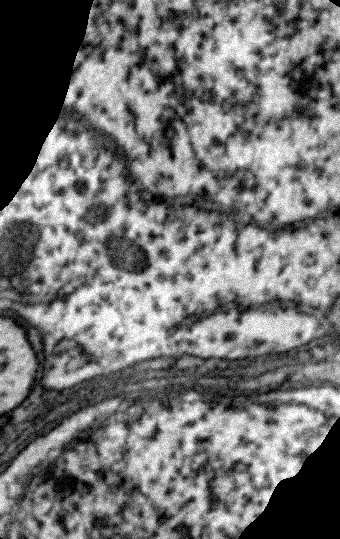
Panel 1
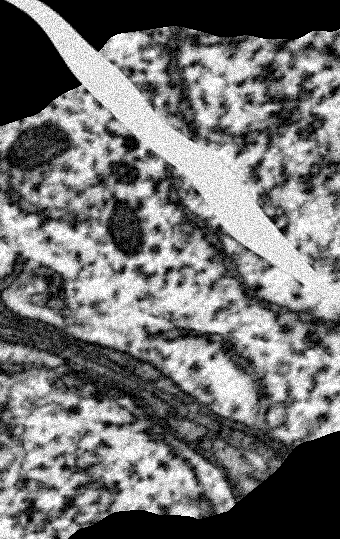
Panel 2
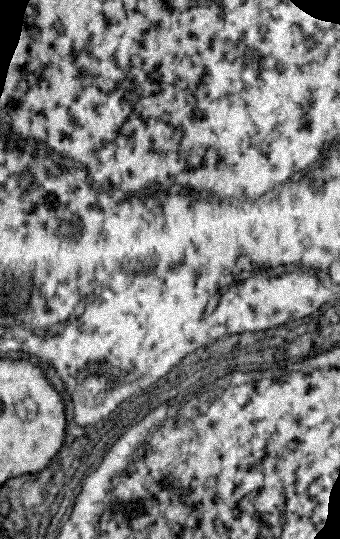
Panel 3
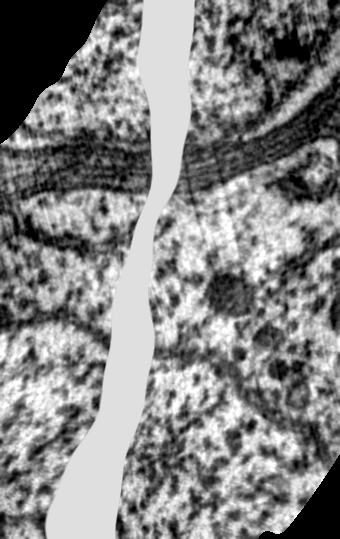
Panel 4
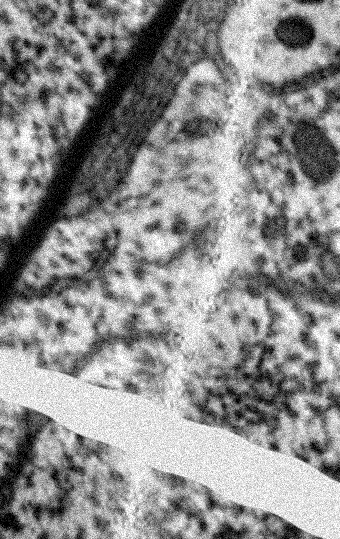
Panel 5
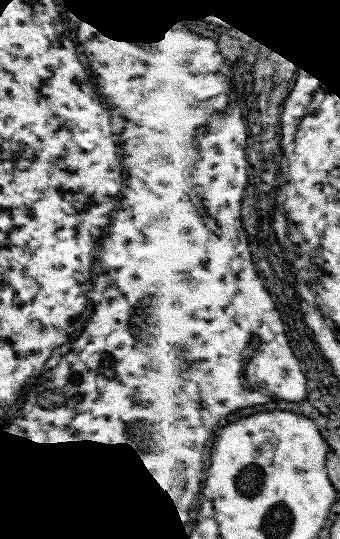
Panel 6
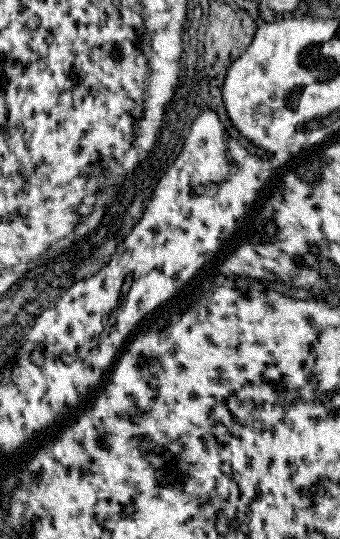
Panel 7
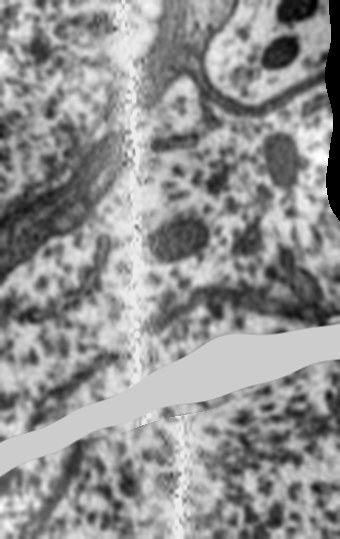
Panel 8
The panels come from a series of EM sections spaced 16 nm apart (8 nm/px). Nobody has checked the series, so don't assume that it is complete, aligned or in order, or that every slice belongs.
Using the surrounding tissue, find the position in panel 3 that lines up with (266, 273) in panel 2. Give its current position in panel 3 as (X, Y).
(237, 174)

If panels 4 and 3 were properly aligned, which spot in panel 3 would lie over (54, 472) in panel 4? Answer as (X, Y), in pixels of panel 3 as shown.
(180, 56)

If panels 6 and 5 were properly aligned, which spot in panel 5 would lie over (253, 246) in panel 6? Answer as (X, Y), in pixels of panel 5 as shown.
(99, 195)

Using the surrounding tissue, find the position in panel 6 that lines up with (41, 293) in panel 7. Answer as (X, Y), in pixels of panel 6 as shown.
(259, 146)

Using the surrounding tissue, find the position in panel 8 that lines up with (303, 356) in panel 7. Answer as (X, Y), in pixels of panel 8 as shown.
(329, 387)

